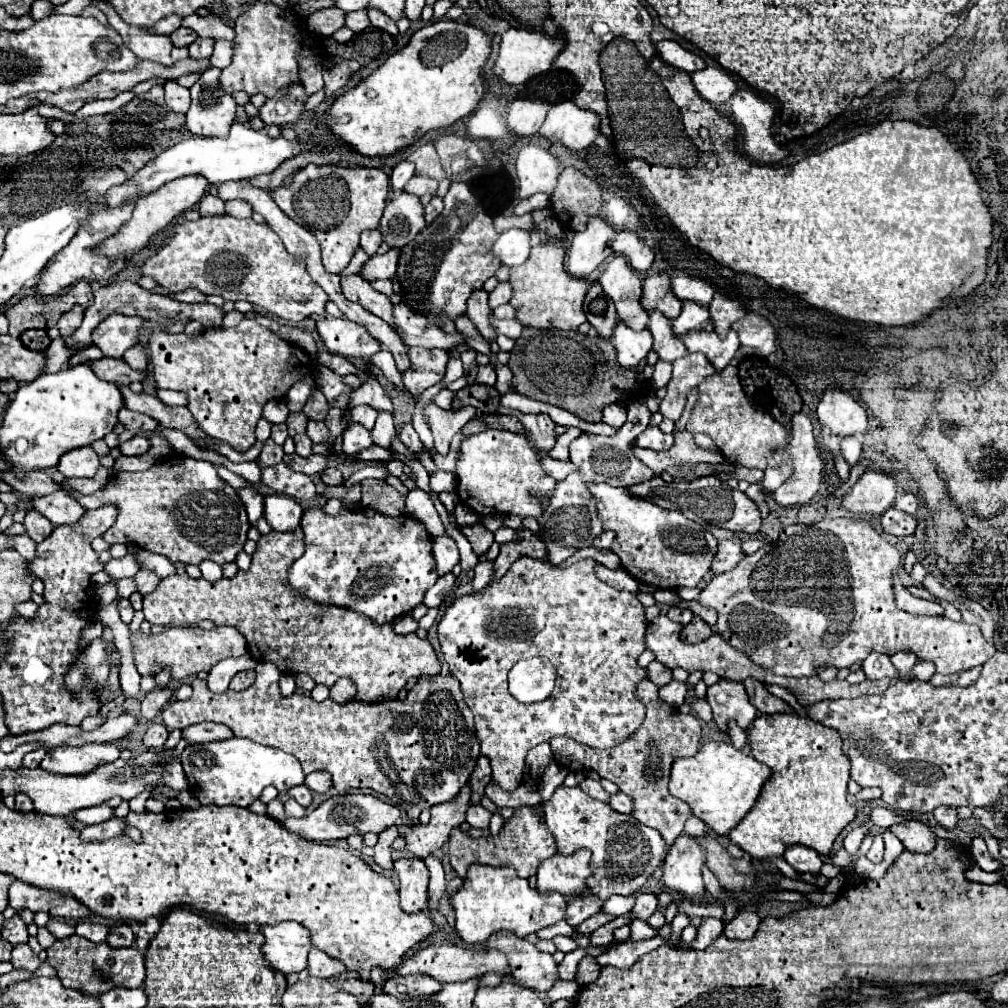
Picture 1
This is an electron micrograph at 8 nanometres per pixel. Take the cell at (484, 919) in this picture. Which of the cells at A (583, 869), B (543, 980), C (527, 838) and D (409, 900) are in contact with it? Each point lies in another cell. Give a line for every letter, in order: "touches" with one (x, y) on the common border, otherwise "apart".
A: touches (552, 893)
B: touches (505, 930)
C: touches (496, 866)
D: apart

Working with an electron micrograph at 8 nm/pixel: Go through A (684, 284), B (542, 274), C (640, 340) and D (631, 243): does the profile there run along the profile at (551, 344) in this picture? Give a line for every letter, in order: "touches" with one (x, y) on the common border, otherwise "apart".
A: apart
B: touches (534, 327)
C: touches (616, 357)
D: apart

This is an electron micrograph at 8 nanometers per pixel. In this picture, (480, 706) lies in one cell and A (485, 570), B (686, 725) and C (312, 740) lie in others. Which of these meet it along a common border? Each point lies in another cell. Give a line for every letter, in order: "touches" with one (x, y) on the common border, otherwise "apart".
A: touches (480, 590)
B: touches (620, 742)
C: touches (470, 709)

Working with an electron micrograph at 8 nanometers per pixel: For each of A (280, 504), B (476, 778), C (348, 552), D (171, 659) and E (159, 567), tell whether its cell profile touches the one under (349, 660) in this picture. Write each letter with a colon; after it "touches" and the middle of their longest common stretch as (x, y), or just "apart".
A: touches (285, 532)
B: apart
C: touches (318, 602)
D: touches (239, 632)
E: touches (168, 576)

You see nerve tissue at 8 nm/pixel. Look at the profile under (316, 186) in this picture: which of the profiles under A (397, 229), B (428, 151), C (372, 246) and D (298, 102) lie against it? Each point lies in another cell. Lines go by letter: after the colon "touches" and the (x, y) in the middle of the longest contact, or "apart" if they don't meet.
A: touches (382, 213)
B: apart
C: touches (363, 231)
D: apart

